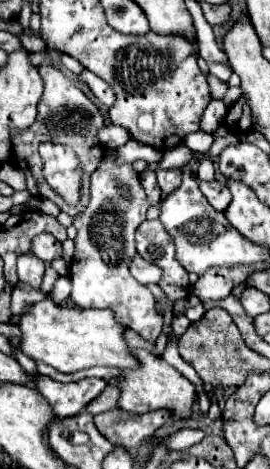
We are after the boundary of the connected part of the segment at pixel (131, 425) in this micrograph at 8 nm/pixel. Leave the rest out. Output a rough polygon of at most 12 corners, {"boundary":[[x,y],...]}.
{"boundary":[[121,408],[97,414],[111,444],[133,450],[151,440],[167,410],[137,416]]}

